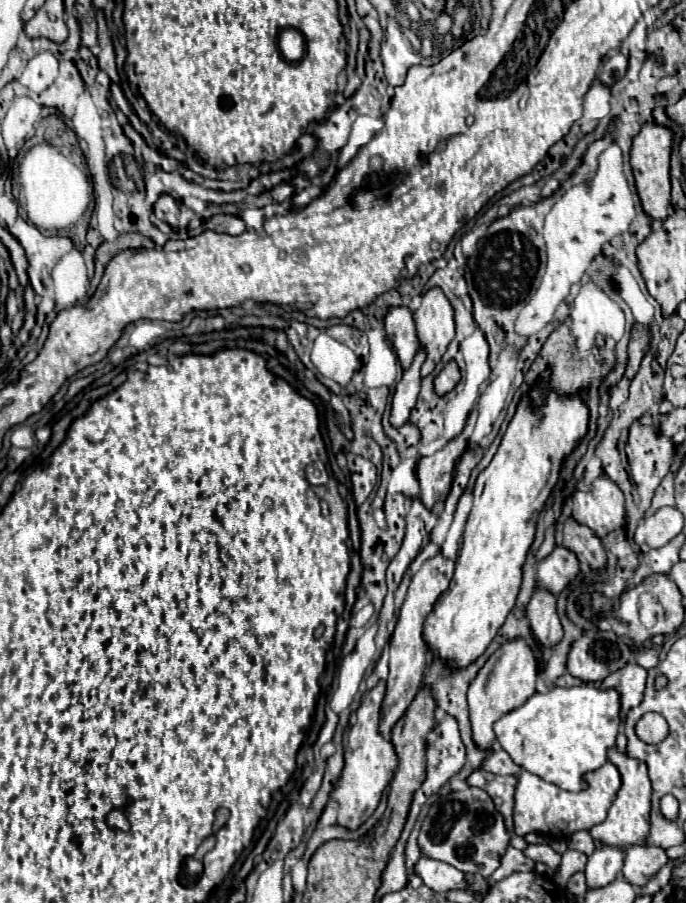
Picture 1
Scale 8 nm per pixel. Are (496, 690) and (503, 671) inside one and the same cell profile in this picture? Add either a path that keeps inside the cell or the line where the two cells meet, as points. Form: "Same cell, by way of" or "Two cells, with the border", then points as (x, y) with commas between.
Same cell, by way of (500, 681)

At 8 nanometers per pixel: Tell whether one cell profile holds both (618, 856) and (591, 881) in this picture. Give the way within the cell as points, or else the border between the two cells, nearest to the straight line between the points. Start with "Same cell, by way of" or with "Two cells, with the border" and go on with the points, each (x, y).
Same cell, by way of (602, 856)

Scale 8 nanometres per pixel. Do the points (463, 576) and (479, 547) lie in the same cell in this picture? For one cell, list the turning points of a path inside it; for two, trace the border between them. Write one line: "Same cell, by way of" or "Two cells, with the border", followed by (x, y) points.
Same cell, by way of (476, 563)

